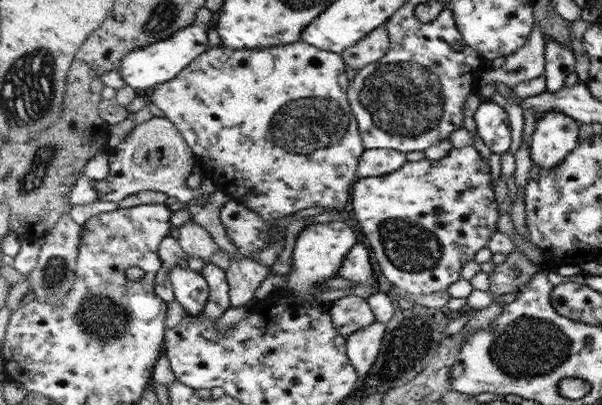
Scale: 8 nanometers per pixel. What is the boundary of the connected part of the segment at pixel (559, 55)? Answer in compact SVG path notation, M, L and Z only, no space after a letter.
M546 35L545 42L545 80L548 92L558 92L564 88L564 78L575 72L576 60L570 46L560 44L557 40Z

